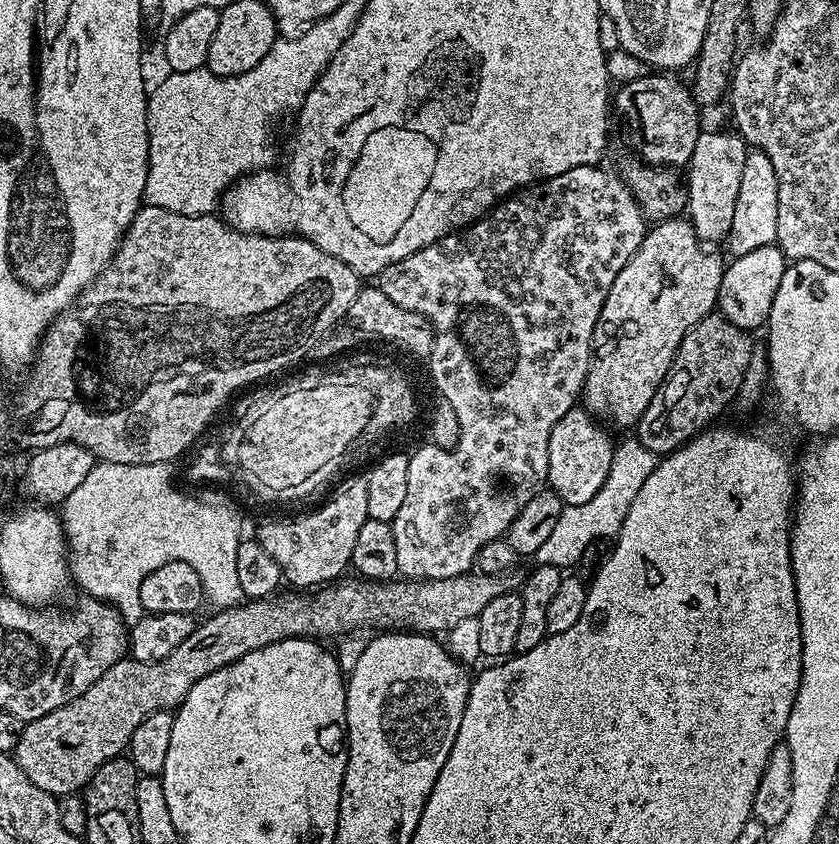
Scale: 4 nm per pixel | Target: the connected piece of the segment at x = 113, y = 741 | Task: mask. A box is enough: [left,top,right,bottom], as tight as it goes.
[14,571,518,798]

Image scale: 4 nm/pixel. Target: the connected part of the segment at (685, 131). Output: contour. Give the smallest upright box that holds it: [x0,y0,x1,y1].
[614,74,702,170]

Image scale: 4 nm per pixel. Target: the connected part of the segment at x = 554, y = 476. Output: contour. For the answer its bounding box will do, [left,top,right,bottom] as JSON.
[546,406,616,506]

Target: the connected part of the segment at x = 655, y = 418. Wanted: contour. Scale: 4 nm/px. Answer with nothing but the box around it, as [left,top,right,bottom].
[635,314,754,454]

